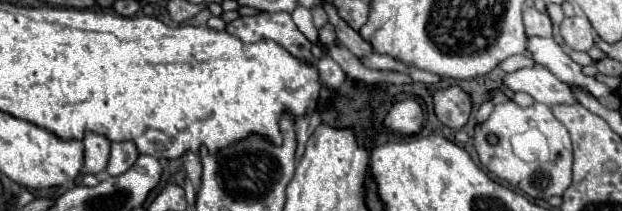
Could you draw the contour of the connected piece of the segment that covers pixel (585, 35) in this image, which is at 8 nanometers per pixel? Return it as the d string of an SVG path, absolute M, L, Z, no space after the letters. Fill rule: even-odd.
M585 16L565 18L561 22L561 36L565 44L577 52L587 52L595 46L595 32Z

